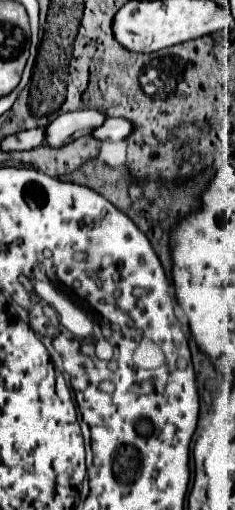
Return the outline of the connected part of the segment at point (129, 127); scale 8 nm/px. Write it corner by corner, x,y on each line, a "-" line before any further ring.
108,119
102,127
98,127
92,135
102,141
124,141
134,131
134,125
128,119

